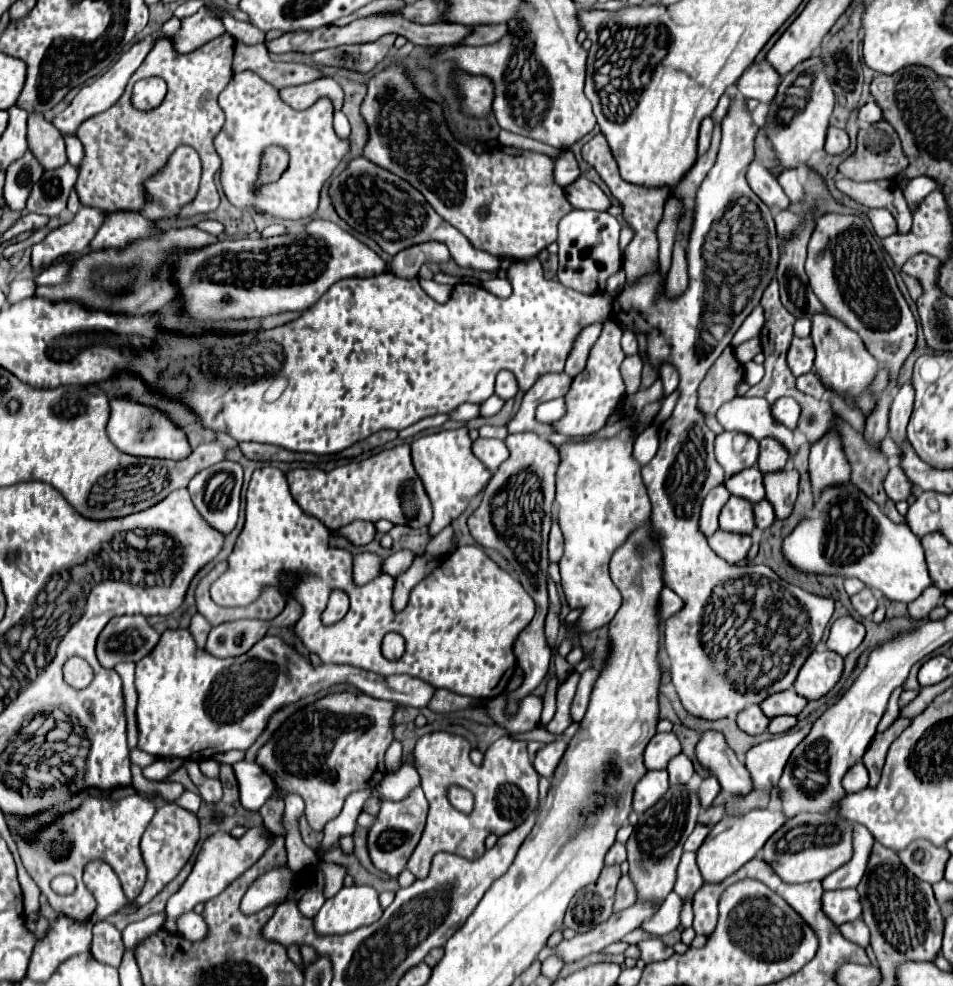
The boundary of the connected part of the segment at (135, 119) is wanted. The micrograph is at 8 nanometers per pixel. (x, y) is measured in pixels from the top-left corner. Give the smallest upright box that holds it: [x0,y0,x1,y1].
[76,33,234,217]

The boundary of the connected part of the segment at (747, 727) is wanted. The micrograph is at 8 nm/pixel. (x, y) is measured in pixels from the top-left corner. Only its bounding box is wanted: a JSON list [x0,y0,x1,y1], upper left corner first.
[736,705,770,735]

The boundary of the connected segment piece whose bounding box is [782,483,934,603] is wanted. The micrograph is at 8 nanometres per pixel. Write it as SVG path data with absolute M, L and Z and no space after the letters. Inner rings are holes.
M850 483L826 489L816 505L818 517L806 517L782 545L790 565L804 573L826 573L856 577L866 587L878 589L884 597L900 603L912 603L934 581L928 573L920 539L900 523L892 523L882 509Z

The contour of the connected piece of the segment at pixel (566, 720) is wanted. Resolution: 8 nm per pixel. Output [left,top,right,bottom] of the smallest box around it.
[544,673,580,735]

